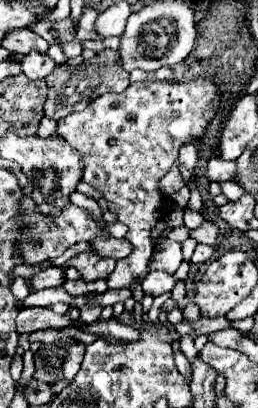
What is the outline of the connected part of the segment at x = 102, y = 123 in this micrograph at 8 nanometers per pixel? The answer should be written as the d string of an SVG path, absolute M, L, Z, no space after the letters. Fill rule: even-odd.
M196 77L188 81L140 81L130 83L122 93L104 93L96 101L92 101L84 111L70 113L68 117L58 121L58 133L68 139L82 155L84 155L84 175L82 179L104 193L108 201L108 209L118 217L120 223L128 227L124 235L130 241L132 251L128 257L116 261L116 269L106 277L108 289L122 289L128 287L136 301L144 297L142 281L150 271L150 259L154 253L152 245L152 229L158 221L162 221L168 213L168 201L162 195L158 183L176 163L178 149L188 143L196 143L204 137L206 127L218 113L218 103L222 101L222 91L212 79Z

